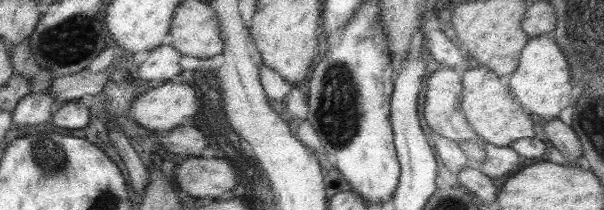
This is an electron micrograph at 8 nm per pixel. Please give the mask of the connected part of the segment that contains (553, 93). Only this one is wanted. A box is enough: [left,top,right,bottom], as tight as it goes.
[505,32,571,121]

